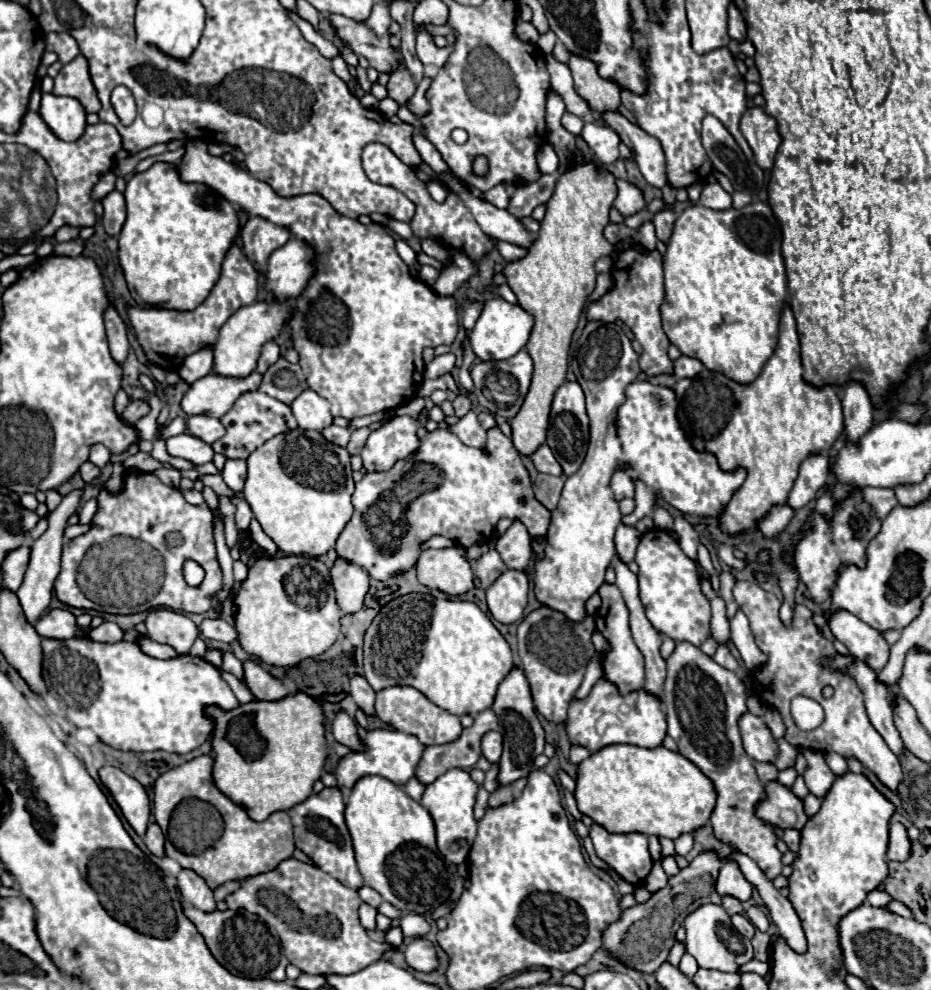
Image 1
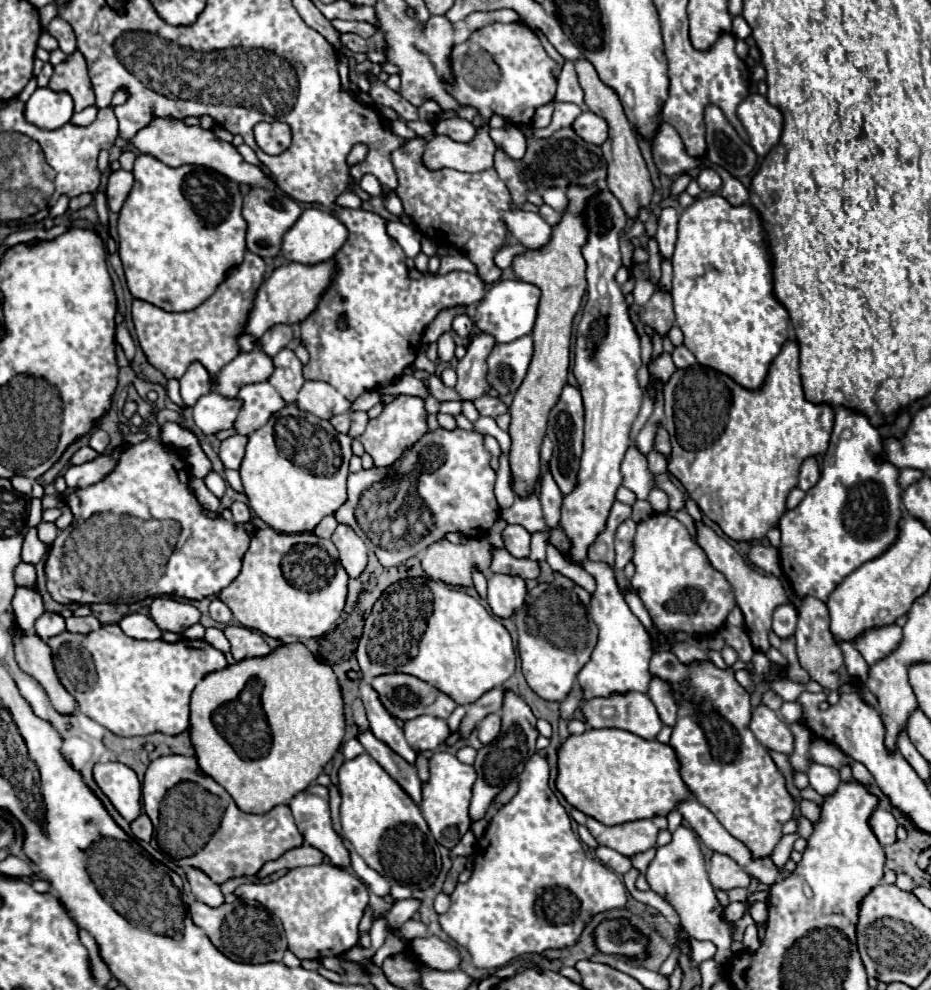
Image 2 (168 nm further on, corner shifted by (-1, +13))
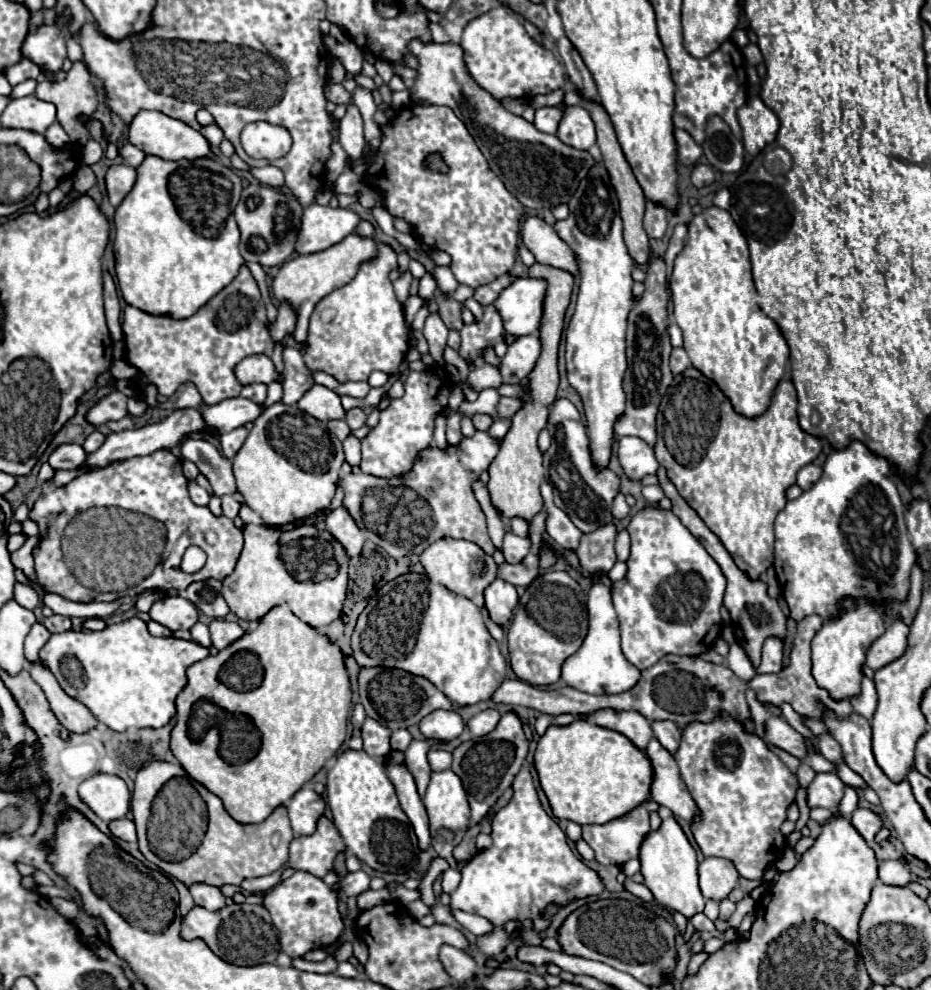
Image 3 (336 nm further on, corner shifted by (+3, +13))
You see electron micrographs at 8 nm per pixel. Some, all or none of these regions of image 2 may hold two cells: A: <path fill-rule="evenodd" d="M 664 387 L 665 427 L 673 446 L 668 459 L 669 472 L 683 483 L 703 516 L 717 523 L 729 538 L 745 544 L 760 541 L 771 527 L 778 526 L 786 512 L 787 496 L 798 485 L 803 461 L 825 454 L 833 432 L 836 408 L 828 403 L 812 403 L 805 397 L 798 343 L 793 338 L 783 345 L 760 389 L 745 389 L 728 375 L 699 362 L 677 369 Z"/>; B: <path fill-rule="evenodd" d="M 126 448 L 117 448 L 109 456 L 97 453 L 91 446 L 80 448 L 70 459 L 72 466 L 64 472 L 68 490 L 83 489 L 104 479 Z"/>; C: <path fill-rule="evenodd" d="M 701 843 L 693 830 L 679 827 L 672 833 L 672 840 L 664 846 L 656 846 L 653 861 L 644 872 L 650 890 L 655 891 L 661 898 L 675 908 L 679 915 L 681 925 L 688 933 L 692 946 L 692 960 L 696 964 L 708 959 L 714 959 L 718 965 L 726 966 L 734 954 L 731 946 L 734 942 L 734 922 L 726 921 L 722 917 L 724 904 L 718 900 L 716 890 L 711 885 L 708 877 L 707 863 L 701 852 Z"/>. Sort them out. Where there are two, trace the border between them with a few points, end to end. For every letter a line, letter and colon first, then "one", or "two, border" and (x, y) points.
A: one
B: two, border (100, 454), (87, 462), (72, 466)
C: two, border (689, 938), (708, 940), (716, 949), (714, 958)

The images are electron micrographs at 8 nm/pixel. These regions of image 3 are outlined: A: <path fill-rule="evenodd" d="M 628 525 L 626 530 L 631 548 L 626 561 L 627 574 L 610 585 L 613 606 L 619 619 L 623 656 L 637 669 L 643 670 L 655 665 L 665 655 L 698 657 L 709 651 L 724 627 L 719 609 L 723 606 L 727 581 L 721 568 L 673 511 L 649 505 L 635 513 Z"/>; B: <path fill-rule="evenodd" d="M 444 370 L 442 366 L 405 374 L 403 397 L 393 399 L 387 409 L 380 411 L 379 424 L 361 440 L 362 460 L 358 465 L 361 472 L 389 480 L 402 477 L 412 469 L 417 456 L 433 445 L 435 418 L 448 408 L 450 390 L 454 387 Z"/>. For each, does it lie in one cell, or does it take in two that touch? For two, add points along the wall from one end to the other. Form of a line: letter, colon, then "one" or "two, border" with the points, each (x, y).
A: one
B: one

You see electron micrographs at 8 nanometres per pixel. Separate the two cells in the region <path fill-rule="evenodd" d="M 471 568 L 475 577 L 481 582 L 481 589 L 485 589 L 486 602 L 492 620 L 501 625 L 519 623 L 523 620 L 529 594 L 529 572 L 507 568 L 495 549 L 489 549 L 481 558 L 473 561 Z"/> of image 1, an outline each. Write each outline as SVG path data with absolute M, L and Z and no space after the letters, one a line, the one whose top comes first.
M489 549L481 558L473 561L471 568L473 568L475 577L479 578L481 582L481 589L488 589L502 573L509 570L495 549Z
M509 569L485 589L489 615L496 624L514 624L523 620L529 594L529 577L528 571Z

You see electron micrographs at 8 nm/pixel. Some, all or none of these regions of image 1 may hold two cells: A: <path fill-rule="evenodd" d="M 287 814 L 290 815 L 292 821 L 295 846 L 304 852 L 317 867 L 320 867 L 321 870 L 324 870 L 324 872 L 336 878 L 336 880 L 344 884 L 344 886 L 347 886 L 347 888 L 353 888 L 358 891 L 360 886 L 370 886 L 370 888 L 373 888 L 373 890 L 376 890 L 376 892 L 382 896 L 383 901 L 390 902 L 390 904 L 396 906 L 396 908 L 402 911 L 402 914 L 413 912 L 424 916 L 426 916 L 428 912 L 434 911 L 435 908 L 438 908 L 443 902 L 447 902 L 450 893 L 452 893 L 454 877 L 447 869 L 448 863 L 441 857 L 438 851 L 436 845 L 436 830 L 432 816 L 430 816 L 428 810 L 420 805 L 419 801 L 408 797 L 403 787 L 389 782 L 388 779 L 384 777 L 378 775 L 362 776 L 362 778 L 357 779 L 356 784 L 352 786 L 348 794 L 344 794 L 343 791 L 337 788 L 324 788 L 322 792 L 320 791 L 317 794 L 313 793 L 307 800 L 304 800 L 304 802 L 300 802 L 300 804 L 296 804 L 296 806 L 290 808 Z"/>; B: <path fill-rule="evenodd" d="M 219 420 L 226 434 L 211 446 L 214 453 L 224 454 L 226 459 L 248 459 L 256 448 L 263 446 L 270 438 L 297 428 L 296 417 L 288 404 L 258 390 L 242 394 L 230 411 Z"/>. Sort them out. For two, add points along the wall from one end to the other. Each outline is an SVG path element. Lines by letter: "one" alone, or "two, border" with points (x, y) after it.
A: two, border (346, 794), (343, 817), (351, 839), (357, 869), (364, 884)
B: one

